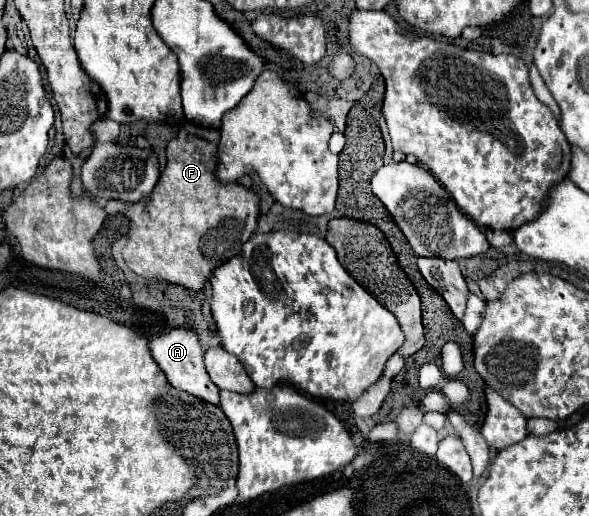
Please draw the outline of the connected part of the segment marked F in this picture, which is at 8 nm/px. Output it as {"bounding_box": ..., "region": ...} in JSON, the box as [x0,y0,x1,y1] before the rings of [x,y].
{"bounding_box":[105,121,259,291],"region":[[[185,121],[177,137],[169,141],[167,145],[167,167],[161,173],[159,183],[155,185],[155,191],[151,191],[151,195],[147,195],[147,199],[141,199],[139,203],[109,201],[105,205],[105,211],[109,215],[123,213],[131,221],[131,227],[127,233],[129,241],[123,249],[123,259],[133,273],[145,279],[181,285],[191,291],[201,291],[211,271],[221,267],[235,253],[241,253],[243,243],[247,243],[249,237],[253,235],[257,227],[257,217],[259,217],[259,199],[255,195],[255,203],[253,203],[253,191],[245,189],[243,185],[237,185],[237,183],[223,185],[215,181],[213,169],[215,169],[217,143],[219,143],[217,129],[205,129],[191,121]]]}

